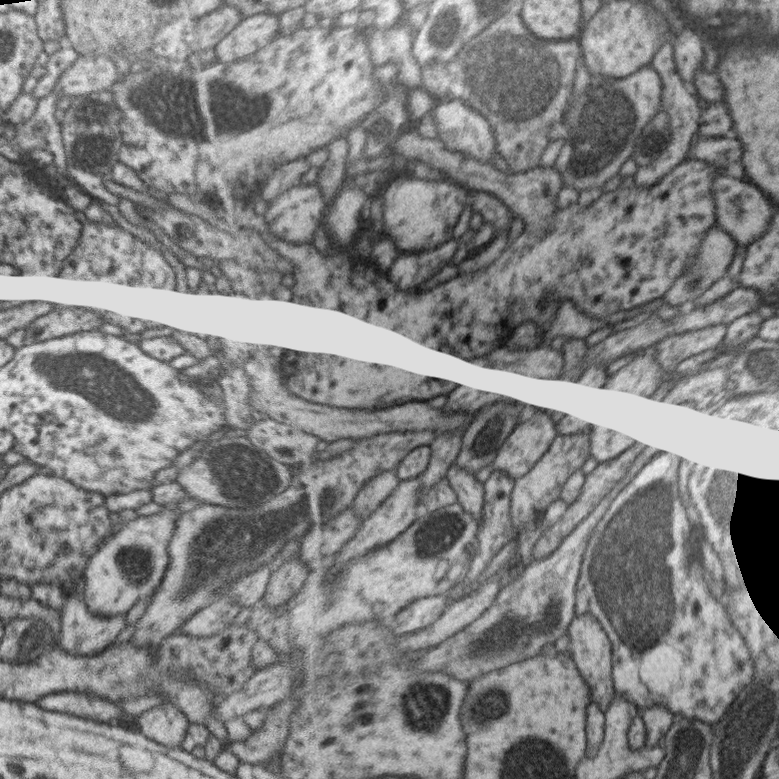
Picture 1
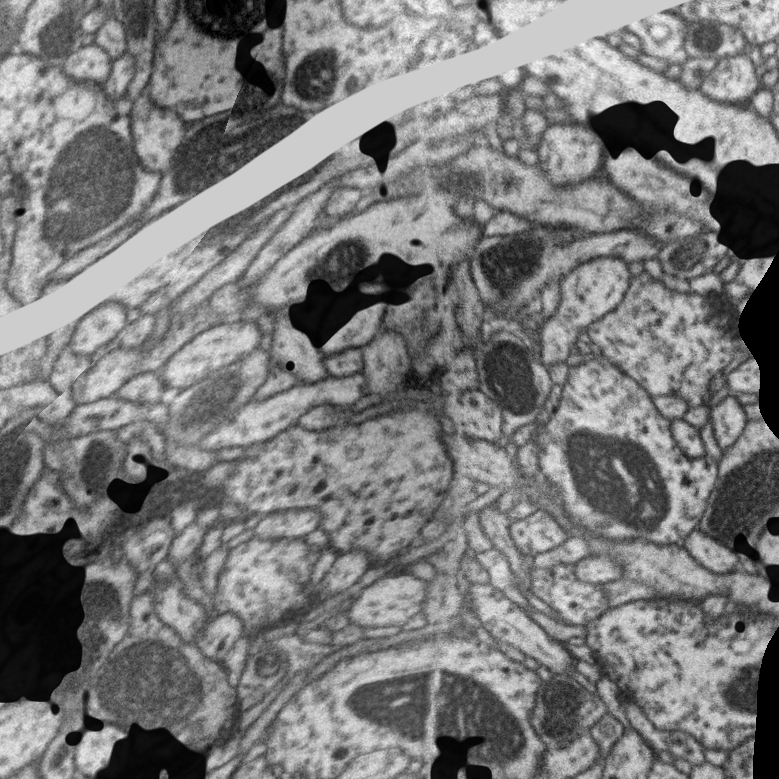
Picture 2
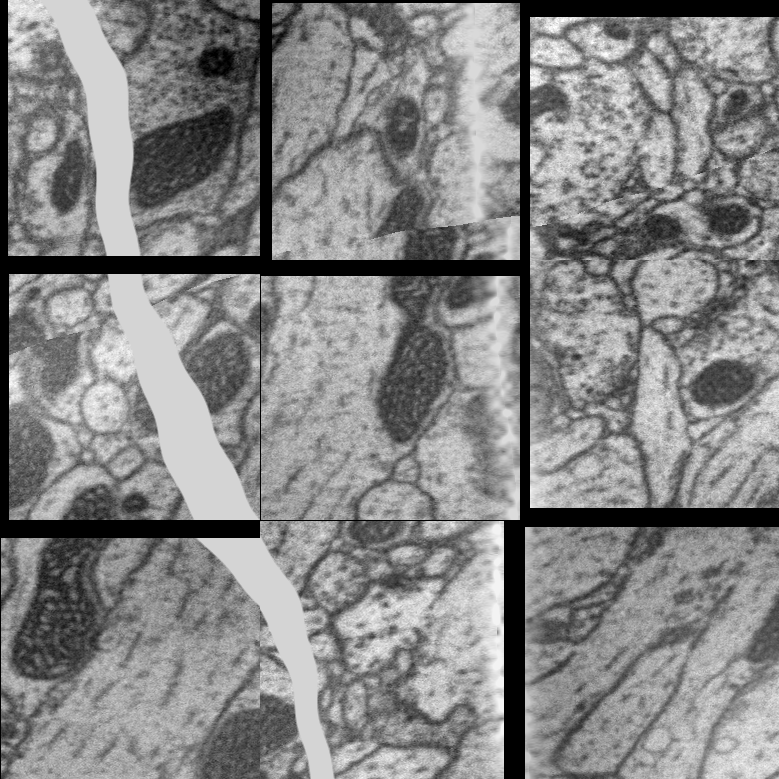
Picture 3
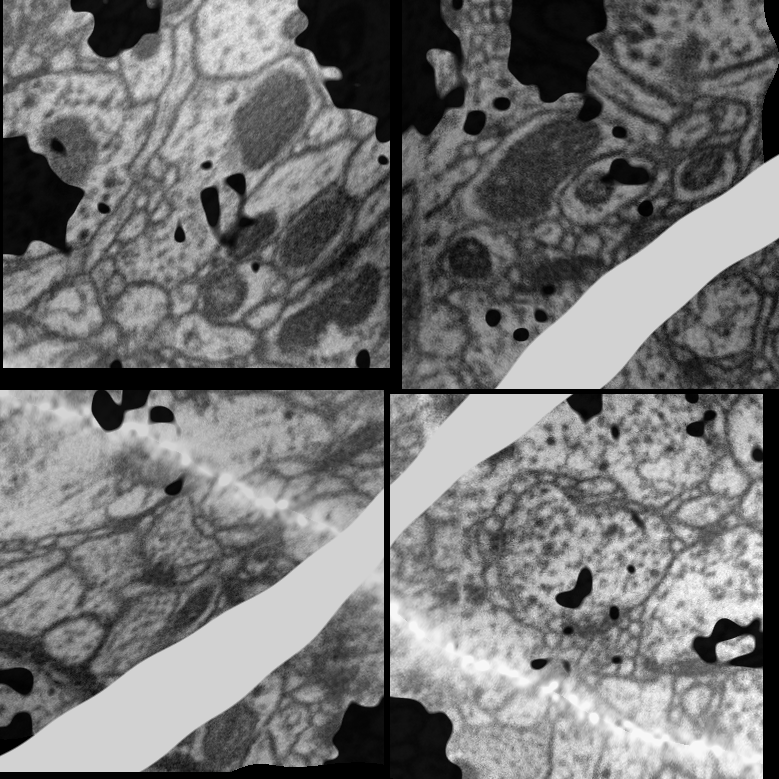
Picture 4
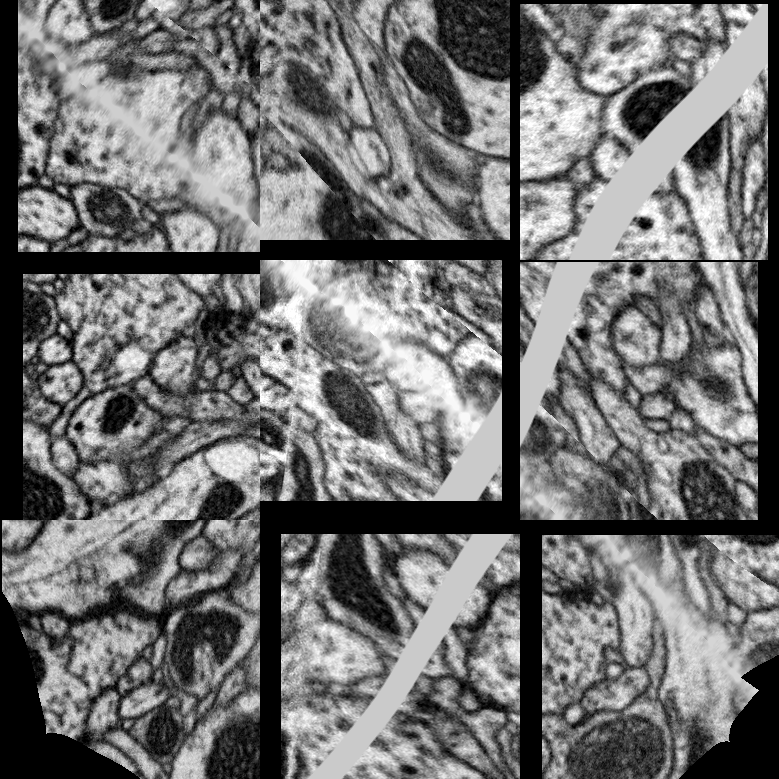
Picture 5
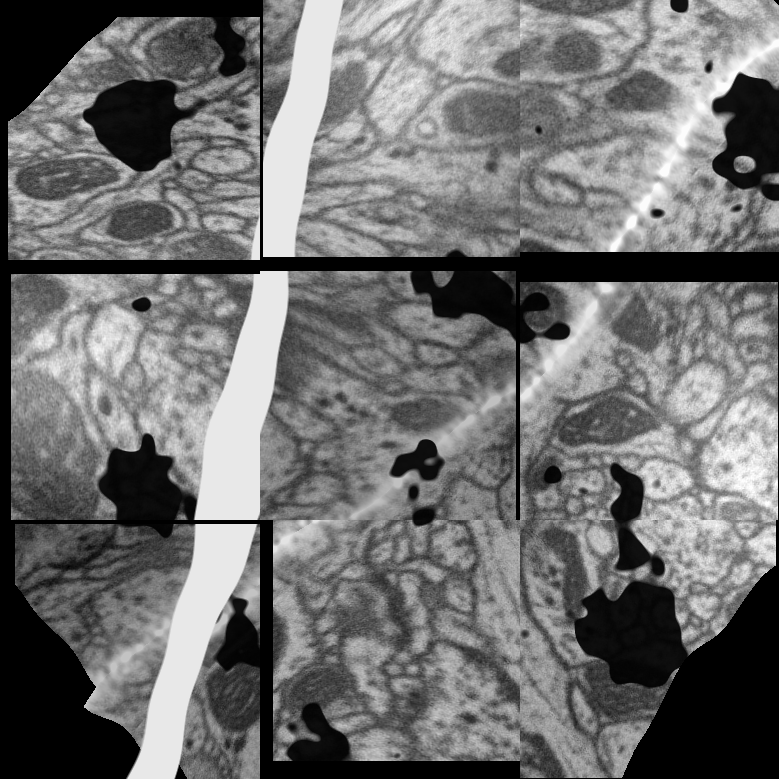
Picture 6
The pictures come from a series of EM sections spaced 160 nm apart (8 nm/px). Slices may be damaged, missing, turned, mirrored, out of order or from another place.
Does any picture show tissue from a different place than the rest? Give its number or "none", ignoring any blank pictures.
3

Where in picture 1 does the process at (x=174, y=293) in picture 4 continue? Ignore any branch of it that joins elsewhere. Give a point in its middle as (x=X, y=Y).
(x=499, y=526)

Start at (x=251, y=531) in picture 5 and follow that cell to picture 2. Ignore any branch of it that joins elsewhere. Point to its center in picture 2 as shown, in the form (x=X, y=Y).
(x=540, y=532)

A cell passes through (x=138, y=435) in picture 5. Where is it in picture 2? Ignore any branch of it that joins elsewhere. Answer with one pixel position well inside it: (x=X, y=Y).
(x=688, y=439)

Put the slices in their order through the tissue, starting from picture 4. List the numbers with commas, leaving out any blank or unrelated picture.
4, 1, 2, 6, 5

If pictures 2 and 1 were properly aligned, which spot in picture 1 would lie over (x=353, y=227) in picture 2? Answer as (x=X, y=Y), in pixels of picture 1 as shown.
(x=410, y=591)

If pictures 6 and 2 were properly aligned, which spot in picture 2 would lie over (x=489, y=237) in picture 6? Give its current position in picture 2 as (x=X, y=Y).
(x=310, y=255)

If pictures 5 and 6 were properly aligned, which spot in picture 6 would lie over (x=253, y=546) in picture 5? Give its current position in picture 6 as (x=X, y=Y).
(x=409, y=543)

